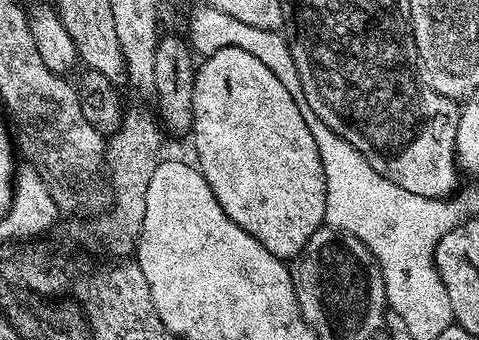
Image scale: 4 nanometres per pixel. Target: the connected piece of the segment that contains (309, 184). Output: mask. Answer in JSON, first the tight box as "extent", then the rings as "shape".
{"extent":[191,48,327,262],"shape":[[[225,48],[217,53],[212,53],[200,61],[196,73],[197,77],[193,87],[193,130],[191,133],[193,148],[197,151],[196,167],[205,175],[205,181],[211,186],[219,206],[223,206],[227,218],[231,218],[231,222],[235,222],[235,226],[247,230],[247,234],[251,234],[251,238],[255,238],[267,251],[275,254],[279,259],[286,262],[292,261],[305,249],[311,234],[315,234],[325,224],[327,182],[323,174],[323,162],[319,158],[319,146],[315,146],[315,138],[311,138],[311,128],[307,126],[307,122],[303,122],[303,114],[299,110],[299,106],[295,106],[295,98],[291,98],[291,95],[287,94],[286,87],[279,82],[278,78],[275,78],[275,74],[271,74],[271,70],[267,70],[267,67],[263,66],[263,62],[259,62],[259,58],[255,58],[255,54],[247,54],[247,50]]]}

